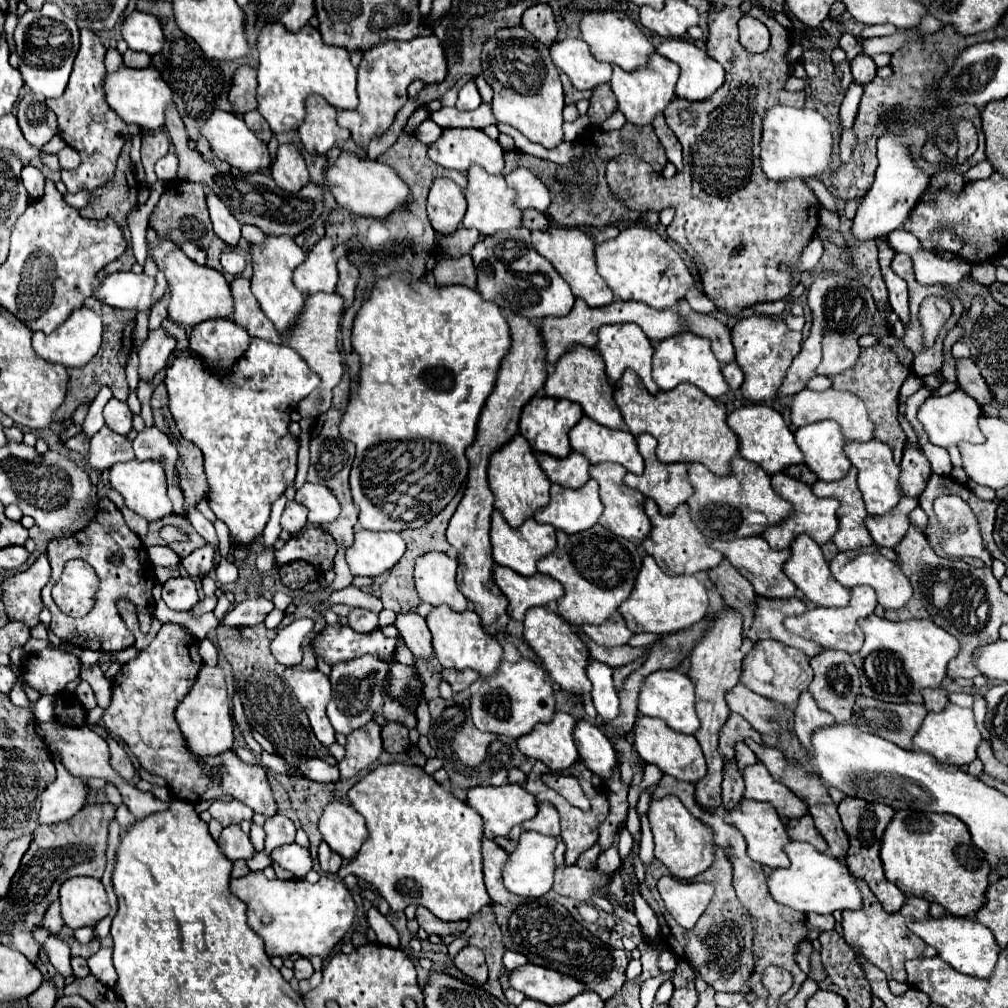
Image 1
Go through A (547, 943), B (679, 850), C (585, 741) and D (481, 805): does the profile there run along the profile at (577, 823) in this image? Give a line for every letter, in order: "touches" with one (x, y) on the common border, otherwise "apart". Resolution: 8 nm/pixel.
A: apart
B: apart
C: touches (590, 770)
D: touches (531, 793)

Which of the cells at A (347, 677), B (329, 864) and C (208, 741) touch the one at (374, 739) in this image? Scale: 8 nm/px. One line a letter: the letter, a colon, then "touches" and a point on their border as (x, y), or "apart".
A: touches (360, 727)
B: apart
C: apart

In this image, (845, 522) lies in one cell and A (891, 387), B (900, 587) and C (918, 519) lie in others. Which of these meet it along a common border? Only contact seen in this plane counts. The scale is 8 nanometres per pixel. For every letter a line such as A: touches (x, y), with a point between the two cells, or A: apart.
A: apart
B: touches (857, 548)
C: apart

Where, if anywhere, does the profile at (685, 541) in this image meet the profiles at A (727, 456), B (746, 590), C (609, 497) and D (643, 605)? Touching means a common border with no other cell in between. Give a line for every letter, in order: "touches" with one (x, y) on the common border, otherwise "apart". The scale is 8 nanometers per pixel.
A: apart
B: touches (717, 565)
C: touches (649, 519)
D: touches (665, 570)

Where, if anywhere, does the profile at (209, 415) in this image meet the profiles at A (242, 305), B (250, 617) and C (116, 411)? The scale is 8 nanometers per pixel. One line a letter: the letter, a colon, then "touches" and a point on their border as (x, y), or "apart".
A: touches (268, 340)
B: apart
C: apart

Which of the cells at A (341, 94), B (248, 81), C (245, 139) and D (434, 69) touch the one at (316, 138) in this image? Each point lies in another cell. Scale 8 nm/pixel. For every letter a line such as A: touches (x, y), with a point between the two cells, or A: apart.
A: touches (305, 106)
B: apart
C: apart
D: touches (342, 126)

